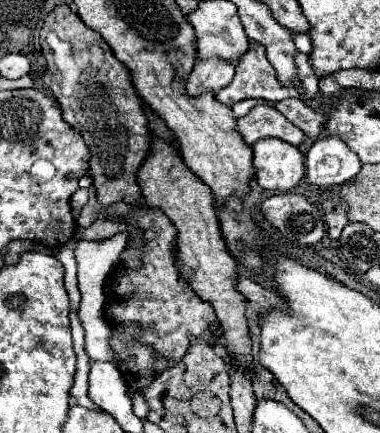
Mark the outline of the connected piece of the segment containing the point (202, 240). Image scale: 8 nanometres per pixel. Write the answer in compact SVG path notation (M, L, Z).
M153 137L151 153L137 173L137 183L141 187L145 203L149 207L161 209L177 229L177 263L181 265L181 275L189 281L189 285L197 291L201 299L213 305L221 327L217 343L229 349L227 353L233 353L231 357L239 363L241 369L249 371L251 341L245 317L247 299L239 291L235 291L235 261L227 253L209 185L197 179L183 163L183 157L177 147L161 137Z

